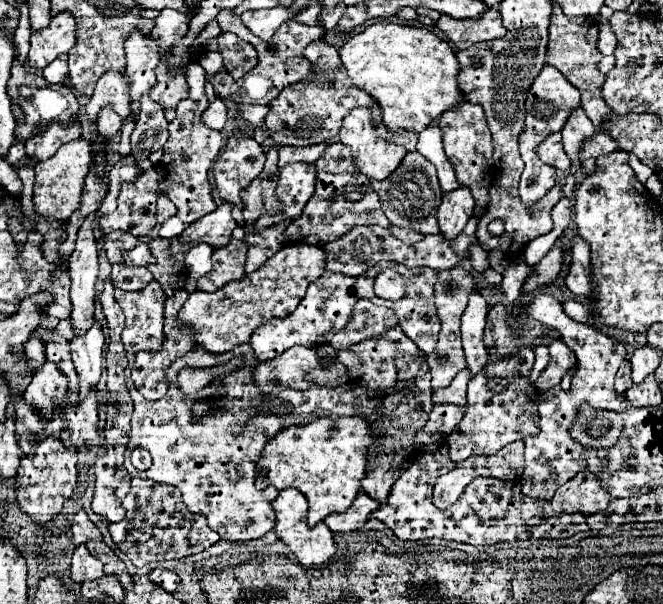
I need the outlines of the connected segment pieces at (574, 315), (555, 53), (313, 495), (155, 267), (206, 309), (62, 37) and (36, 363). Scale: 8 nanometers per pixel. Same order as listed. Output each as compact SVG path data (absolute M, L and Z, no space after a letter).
M568 298L568 300L562 302L562 308L564 308L564 312L566 312L572 320L576 320L576 322L582 322L582 324L590 324L590 322L592 322L592 320L590 320L592 310L590 310L590 306L586 306L586 304L578 304L576 300Z
M554 2L554 10L550 16L550 40L548 40L548 52L546 52L546 64L558 68L564 78L576 86L582 94L582 106L588 114L588 118L594 122L594 126L600 126L610 112L610 106L602 100L602 84L604 74L596 68L602 54L596 46L598 42L598 24L582 20L582 18L566 18L560 10L560 6Z
M360 416L354 418L316 418L308 424L282 428L262 450L262 456L256 464L256 488L262 490L266 486L276 486L278 490L296 488L308 498L308 526L324 520L332 512L346 512L354 498L360 492L360 480L366 472L366 452L370 446L368 422Z
M178 236L174 238L154 238L150 240L150 250L156 256L156 264L150 264L148 270L154 274L154 280L162 286L164 294L170 298L186 282L184 258L194 242L184 242Z
M288 244L280 248L272 258L268 258L258 270L246 274L240 280L232 280L218 288L216 292L192 292L184 302L178 318L184 326L196 330L196 342L208 352L220 354L232 350L236 344L248 342L252 332L266 320L278 316L284 318L302 300L306 288L312 280L322 276L326 266L326 254L322 247L309 244Z
M68 12L56 14L48 28L32 34L26 64L32 70L46 68L52 60L56 60L60 54L68 52L74 46L74 30L74 18Z
M32 338L32 340L28 340L26 344L24 344L24 354L26 354L26 358L28 358L28 368L34 372L34 370L38 370L42 364L44 364L44 360L46 360L46 356L44 356L44 344L42 344L42 340L38 340L38 338Z

